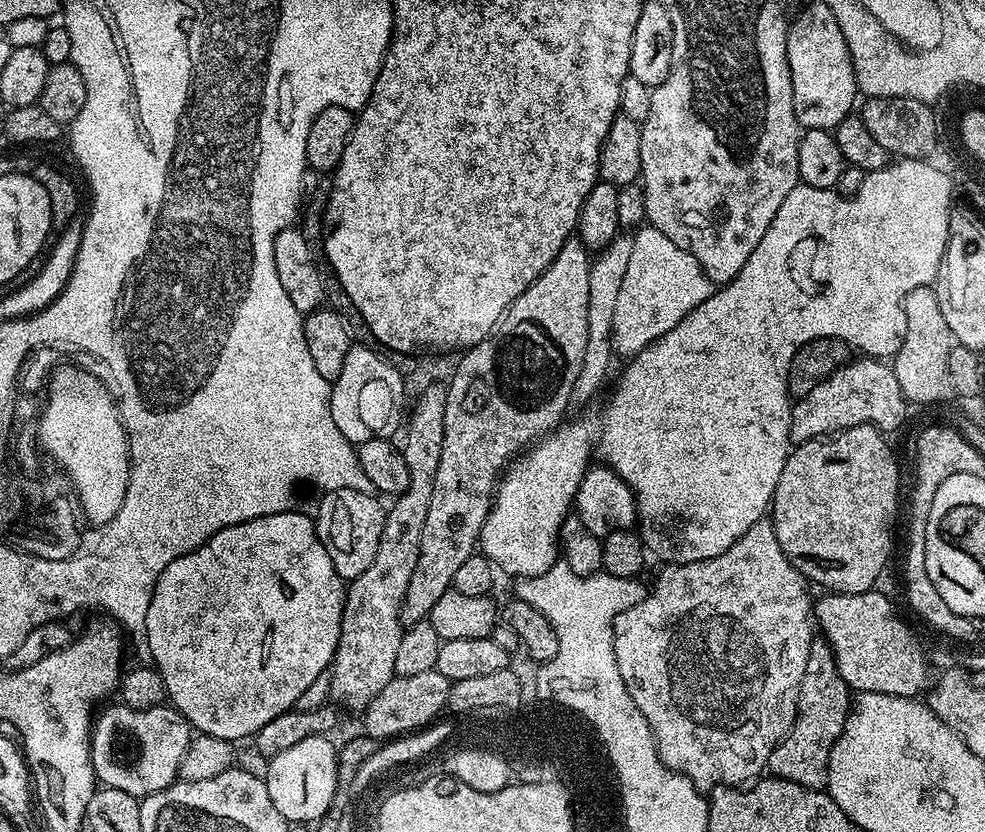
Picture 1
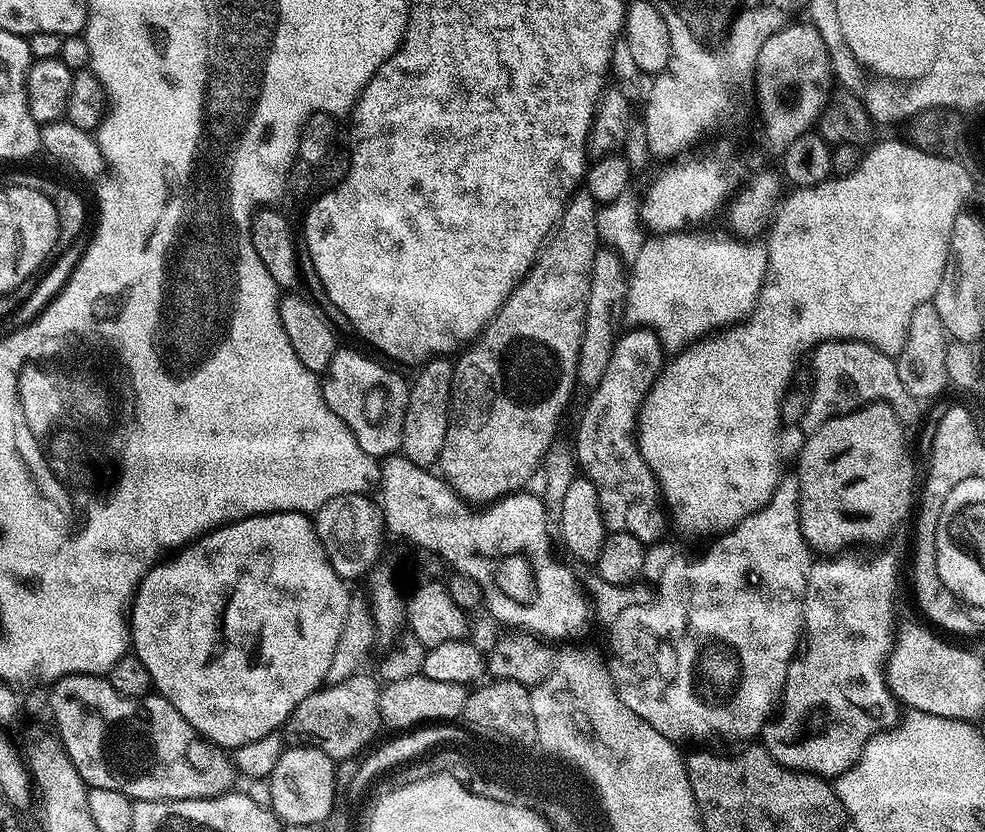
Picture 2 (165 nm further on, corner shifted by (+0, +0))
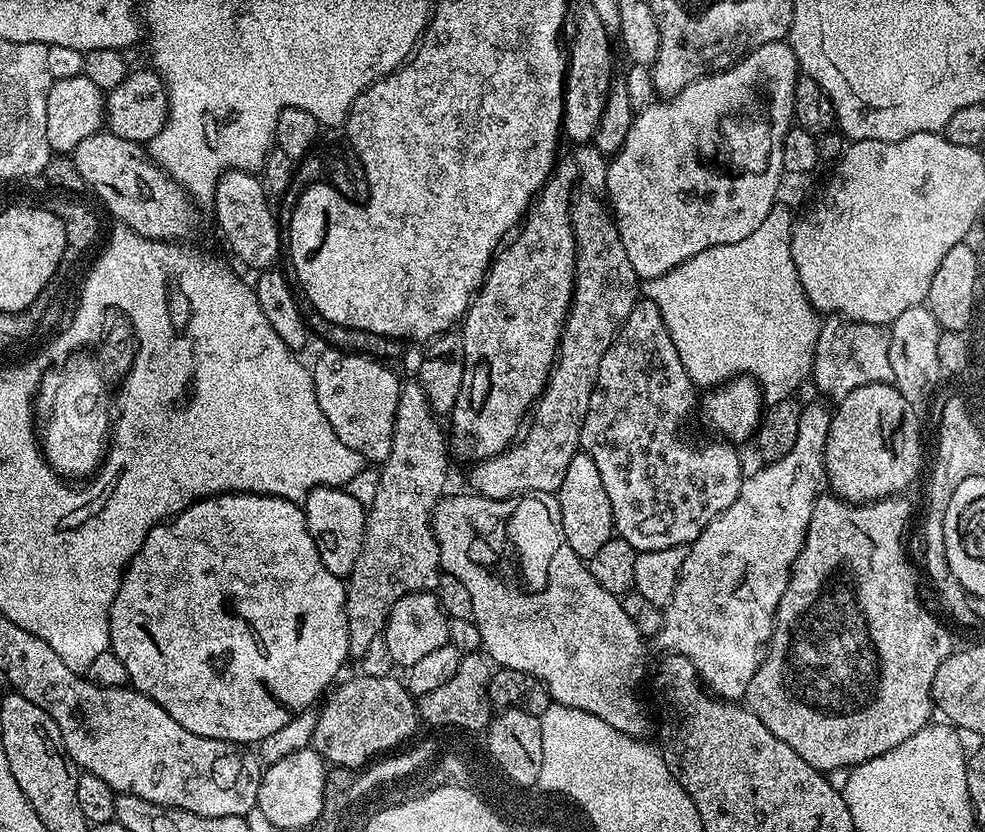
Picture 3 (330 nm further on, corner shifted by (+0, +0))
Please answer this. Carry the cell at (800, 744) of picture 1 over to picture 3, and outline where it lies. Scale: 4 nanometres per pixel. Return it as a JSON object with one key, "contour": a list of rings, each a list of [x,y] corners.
{"contour":[[[835,494],[827,495],[821,495],[816,501],[804,539],[804,548],[792,567],[788,585],[782,594],[782,602],[776,611],[776,621],[772,623],[772,636],[763,649],[760,665],[750,682],[746,697],[747,707],[760,719],[762,726],[766,726],[766,730],[770,730],[774,738],[786,742],[786,746],[790,746],[790,750],[794,750],[798,758],[810,762],[810,766],[814,766],[822,774],[832,774],[835,768],[848,770],[857,764],[865,764],[870,758],[894,750],[899,744],[906,742],[906,738],[922,730],[934,716],[934,674],[938,674],[938,666],[942,666],[945,658],[954,651],[951,634],[920,605],[920,600],[916,597],[916,576],[912,573],[912,564],[908,561],[907,554],[904,553],[904,531],[912,516],[912,508],[904,501],[905,497],[899,495],[871,502],[849,502]]]}

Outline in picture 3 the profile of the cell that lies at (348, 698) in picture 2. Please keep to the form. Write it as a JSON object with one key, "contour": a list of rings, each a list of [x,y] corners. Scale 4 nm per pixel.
{"contour":[[[356,674],[353,680],[346,681],[340,689],[337,687],[327,697],[328,701],[325,699],[319,705],[311,747],[329,765],[359,769],[373,758],[383,757],[399,749],[404,744],[403,740],[408,740],[415,734],[416,724],[418,725],[417,701],[407,687],[401,681],[399,684],[396,679],[395,675],[374,678]]]}

